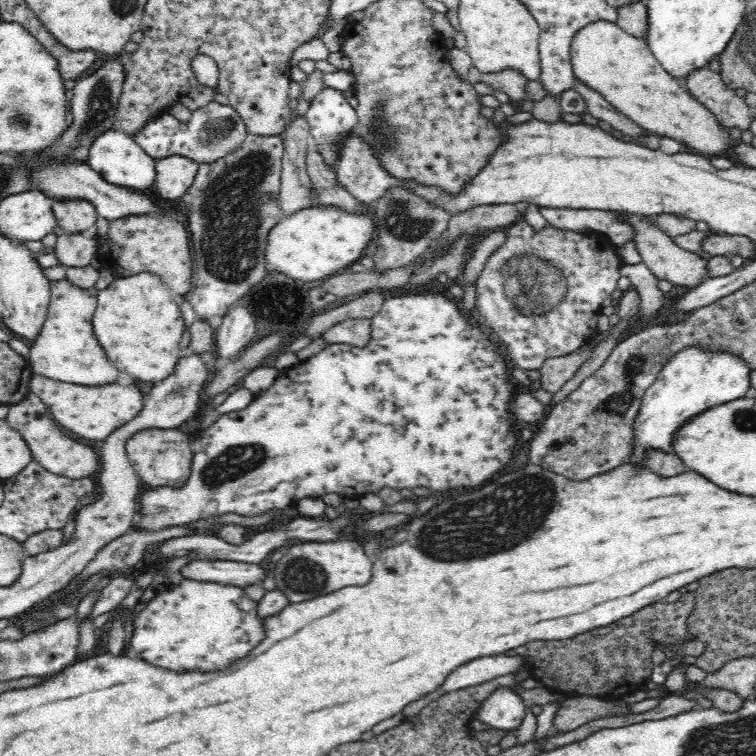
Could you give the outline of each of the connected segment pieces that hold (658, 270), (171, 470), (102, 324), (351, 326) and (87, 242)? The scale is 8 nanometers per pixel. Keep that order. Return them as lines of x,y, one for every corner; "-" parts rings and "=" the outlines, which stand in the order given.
625,213
623,220
635,232
631,240
636,244
636,250
638,250
638,254
642,257
642,262
658,277
658,280
668,280
673,286
688,286
692,289
696,288
708,277
707,259
702,258
695,252
688,252
680,248
672,241
672,237
661,231
658,225
655,222
652,223
648,217
=
177,428
148,429
138,432
128,444
126,452
133,470
144,483
146,489
170,486
182,488
191,474
193,452
190,449
191,438
=
150,272
114,280
98,294
98,308
92,318
96,338
104,346
110,362
144,382
160,382
174,372
180,360
180,338
184,322
172,290
=
348,318
330,327
323,334
328,344
351,344
363,347
371,337
371,319
=
63,232
57,236
55,247
51,250
64,267
86,267
92,264
100,241
86,238
82,233

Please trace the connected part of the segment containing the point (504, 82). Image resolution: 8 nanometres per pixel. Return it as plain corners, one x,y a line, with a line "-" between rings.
471,66
467,74
467,80
472,84
476,82
491,84
496,90
505,92
510,99
519,103
524,100
527,84
530,82
523,74
511,69
503,72
482,73

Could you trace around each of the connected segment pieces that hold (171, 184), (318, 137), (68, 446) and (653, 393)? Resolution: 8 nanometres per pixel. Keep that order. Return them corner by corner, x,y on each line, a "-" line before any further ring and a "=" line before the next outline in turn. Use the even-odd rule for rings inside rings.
178,154
156,159
156,192
164,200
176,202
192,186
199,164
=
323,88
309,102
305,117
310,126
312,146
334,170
342,140
356,130
358,115
355,109
346,102
342,90
=
30,392
22,401
9,405
6,421
23,436
33,460
39,462
45,470
70,479
93,478
94,473
99,472
97,450
66,436
60,426
56,426
54,419
48,416
48,412
41,398
=
698,345
679,350
663,366
656,380
640,400
638,416
634,420
634,451
631,460
643,462
643,454
650,449
672,452
675,432
690,418
709,408
744,398
750,390
750,366
728,351
710,351

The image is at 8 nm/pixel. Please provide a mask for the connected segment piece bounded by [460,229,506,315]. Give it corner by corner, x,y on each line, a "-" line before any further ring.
504,229
492,230
476,244
472,254
467,260
466,267
460,278
461,287
464,290
463,310
469,315
469,311
475,308
476,285
479,275
489,256
497,250
506,240

